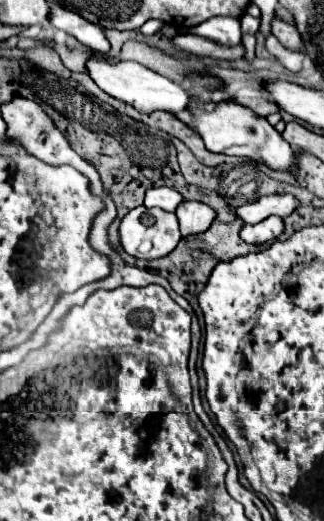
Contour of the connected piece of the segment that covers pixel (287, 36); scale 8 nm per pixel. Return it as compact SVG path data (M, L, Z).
M273 18L271 22L271 34L277 36L277 40L289 48L289 50L303 50L303 40L301 40L301 34L297 32L297 28L293 24L287 24L283 20L277 20Z

